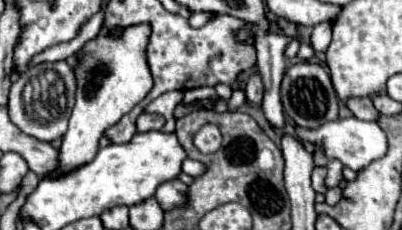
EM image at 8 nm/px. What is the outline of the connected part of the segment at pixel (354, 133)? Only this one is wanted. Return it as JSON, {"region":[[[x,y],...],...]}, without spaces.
{"region":[[[354,116],[336,118],[332,122],[318,126],[318,128],[296,126],[296,136],[300,140],[310,140],[314,144],[320,144],[328,158],[340,160],[344,166],[352,168],[354,172],[358,172],[360,168],[366,168],[370,162],[374,162],[374,160],[378,160],[386,154],[386,134],[384,134],[384,130],[376,122],[358,120]]]}

